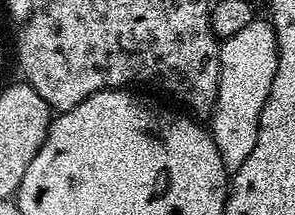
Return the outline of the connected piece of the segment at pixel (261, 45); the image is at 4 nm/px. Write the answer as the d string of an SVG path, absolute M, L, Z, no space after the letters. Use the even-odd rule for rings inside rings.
M254 17L247 29L235 33L235 37L227 37L220 44L220 48L219 93L211 116L211 134L219 149L219 157L223 157L225 170L232 173L241 168L243 161L251 157L251 149L255 149L259 117L263 113L263 105L267 105L267 93L271 93L271 81L275 81L277 72L277 34L273 31L272 22L265 20L264 23L261 17Z

